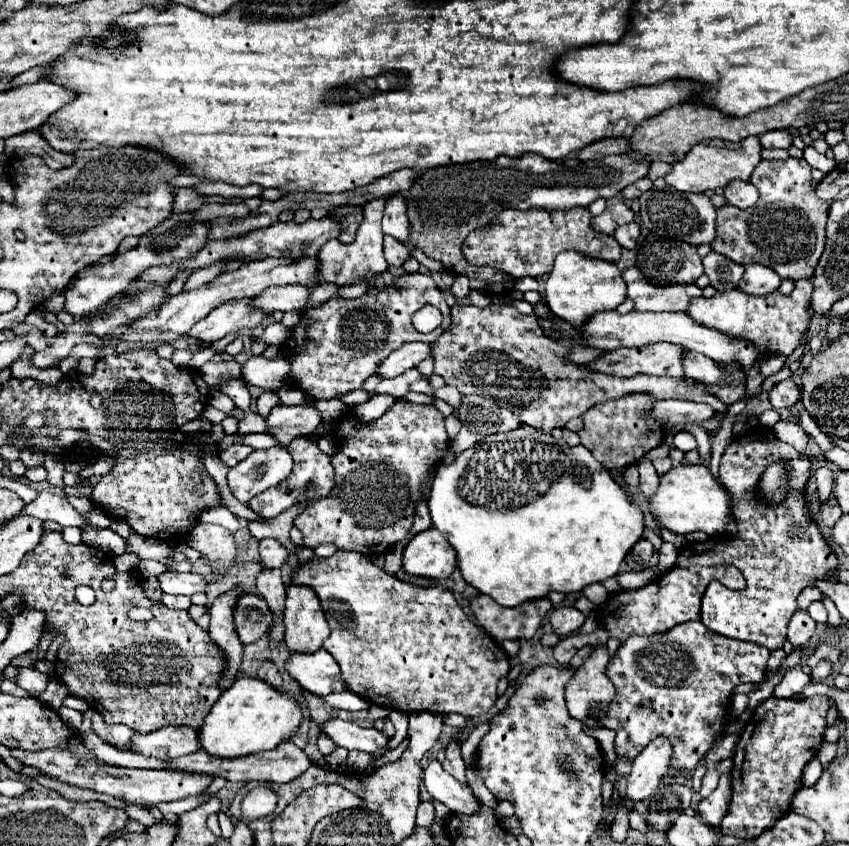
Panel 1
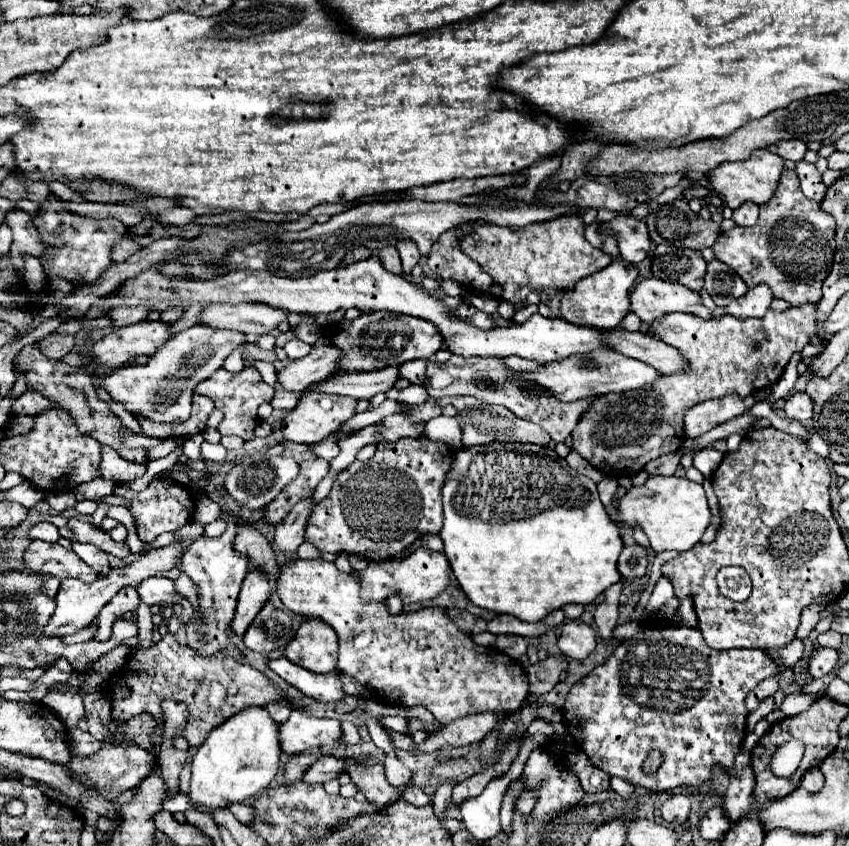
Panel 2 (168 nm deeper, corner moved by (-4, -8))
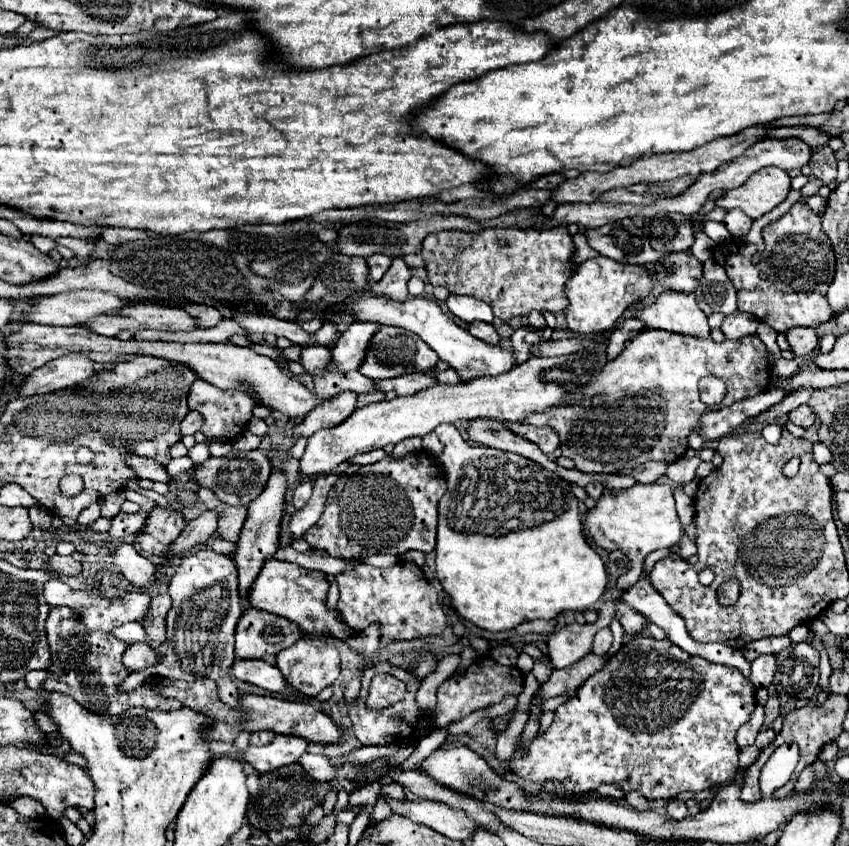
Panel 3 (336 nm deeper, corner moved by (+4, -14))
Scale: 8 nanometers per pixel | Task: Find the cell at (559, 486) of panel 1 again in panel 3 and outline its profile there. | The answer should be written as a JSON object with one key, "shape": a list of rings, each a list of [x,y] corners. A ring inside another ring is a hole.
{"shape":[[[441,424],[435,434],[443,442],[441,462],[447,492],[439,502],[435,576],[449,596],[449,606],[465,620],[489,632],[513,630],[535,618],[555,618],[563,610],[587,610],[603,594],[607,572],[601,556],[583,536],[577,498],[569,484],[539,464],[487,446],[469,446],[453,424]]]}

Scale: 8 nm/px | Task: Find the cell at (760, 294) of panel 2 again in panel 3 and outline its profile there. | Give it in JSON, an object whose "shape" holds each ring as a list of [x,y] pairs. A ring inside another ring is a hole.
{"shape":[[[733,312],[729,314],[725,320],[723,320],[723,326],[721,326],[721,332],[725,334],[725,338],[729,340],[739,340],[743,336],[749,336],[749,334],[755,334],[757,330],[757,318],[755,316],[745,316],[745,312]]]}

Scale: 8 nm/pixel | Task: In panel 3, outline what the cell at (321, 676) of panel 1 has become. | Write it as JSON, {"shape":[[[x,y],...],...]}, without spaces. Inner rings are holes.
{"shape":[[[237,658],[231,666],[231,676],[269,692],[281,692],[287,688],[285,678],[281,676],[279,668],[271,666],[265,660],[239,660]]]}

